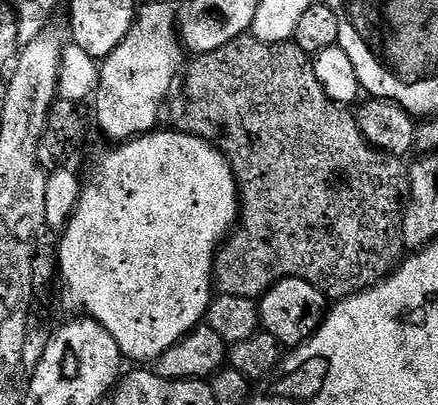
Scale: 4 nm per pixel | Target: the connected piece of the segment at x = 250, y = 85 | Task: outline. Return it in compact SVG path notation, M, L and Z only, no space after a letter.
M252 35L237 37L232 39L232 43L224 43L224 47L216 47L216 51L197 54L193 58L194 62L191 65L189 62L185 66L184 76L180 81L182 90L178 94L175 92L169 98L168 113L170 109L170 121L174 124L171 126L177 132L203 137L205 141L215 145L226 157L226 162L232 167L234 177L238 181L240 216L236 222L236 228L222 242L218 252L214 255L212 285L219 294L227 293L258 299L275 282L283 281L285 277L295 277L312 283L318 290L326 294L327 298L341 299L350 297L353 293L360 293L363 289L369 289L371 285L377 285L383 278L390 275L403 256L402 215L404 202L408 197L407 166L403 158L373 149L366 142L358 127L357 116L347 106L333 102L328 95L318 92L320 83L315 83L314 77L310 75L309 66L306 65L308 56L309 54L302 52L293 40L264 43Z

